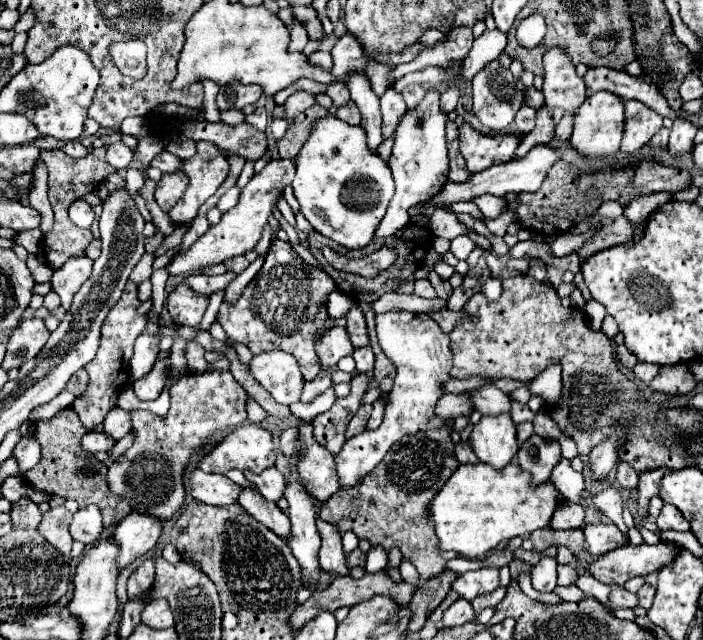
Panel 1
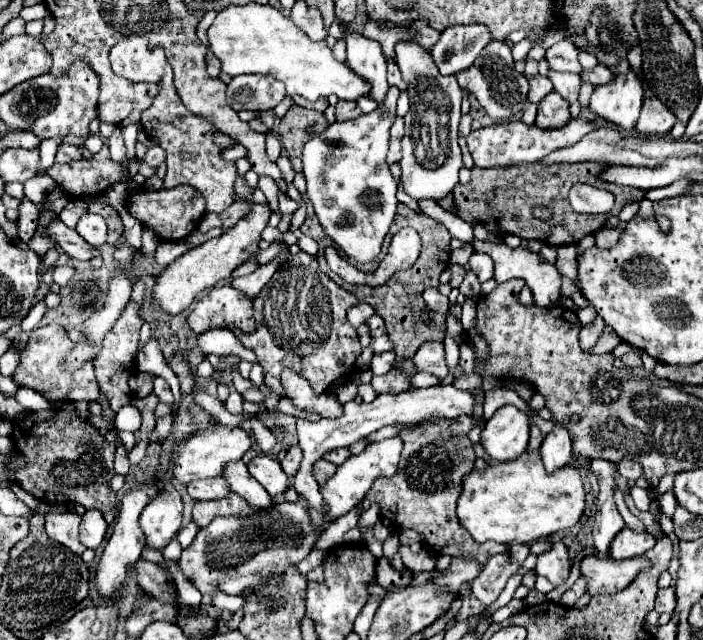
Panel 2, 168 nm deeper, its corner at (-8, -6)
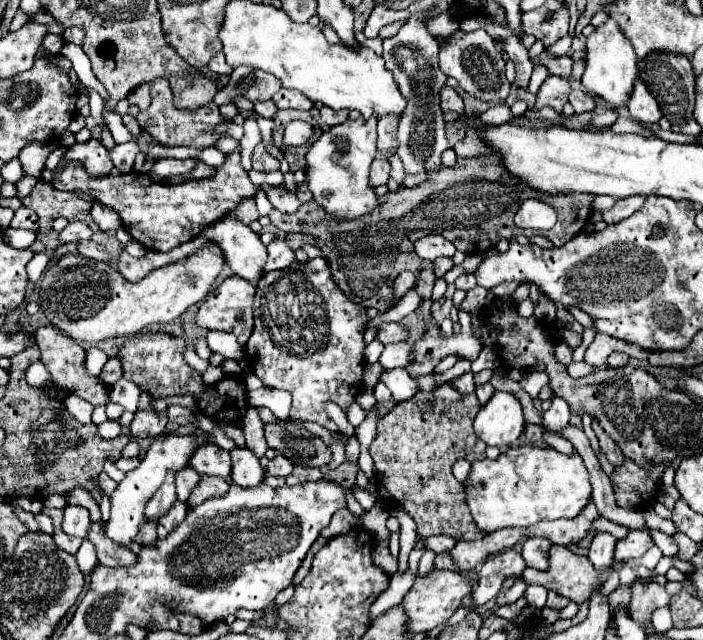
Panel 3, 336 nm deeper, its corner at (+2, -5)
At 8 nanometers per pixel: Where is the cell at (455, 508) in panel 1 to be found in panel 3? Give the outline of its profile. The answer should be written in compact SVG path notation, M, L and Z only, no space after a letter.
M528 444L514 446L502 452L496 460L486 458L472 462L472 472L466 484L466 502L480 532L532 526L540 520L576 518L576 514L590 502L590 494L590 474L578 452L562 454L554 448Z

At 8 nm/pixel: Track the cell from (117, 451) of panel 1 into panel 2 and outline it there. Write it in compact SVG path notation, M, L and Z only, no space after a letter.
M167 415L156 419L156 424L157 425L155 426L155 431L159 434L160 441L161 439L166 438L172 429L172 415Z

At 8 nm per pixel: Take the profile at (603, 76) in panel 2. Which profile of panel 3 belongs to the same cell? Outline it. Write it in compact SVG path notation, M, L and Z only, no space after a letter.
M544 50L540 56L532 58L534 66L542 64L548 68L550 74L558 74L558 76L570 76L572 72L572 64L574 60L570 56L554 56L554 54L548 54L548 50Z

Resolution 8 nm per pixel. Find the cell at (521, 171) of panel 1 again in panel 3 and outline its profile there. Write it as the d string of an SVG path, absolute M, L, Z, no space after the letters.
M620 116L614 124L612 124L612 132L618 132L618 134L626 134L626 132L634 132L634 134L644 134L644 136L652 136L648 128L644 128L640 122L634 122L632 118L626 118L626 116Z

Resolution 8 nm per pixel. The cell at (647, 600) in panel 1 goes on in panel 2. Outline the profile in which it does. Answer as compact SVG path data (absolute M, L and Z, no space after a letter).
M674 587L668 589L660 589L656 595L656 611L658 613L672 613L674 611Z

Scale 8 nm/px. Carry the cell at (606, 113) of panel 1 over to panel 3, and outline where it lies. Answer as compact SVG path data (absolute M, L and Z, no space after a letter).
M608 18L586 38L586 70L582 76L582 84L586 92L594 92L596 96L604 98L610 106L618 108L630 100L632 84L638 74L636 62L638 58L630 46L630 40L622 36L620 26L612 18Z

